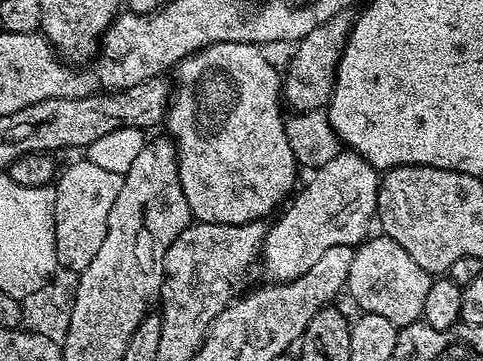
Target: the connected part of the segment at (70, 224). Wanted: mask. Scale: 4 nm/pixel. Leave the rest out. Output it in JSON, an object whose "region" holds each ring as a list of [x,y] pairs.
{"region":[[[86,159],[60,172],[54,184],[54,229],[57,257],[63,269],[82,273],[97,257],[108,235],[109,215],[123,187],[123,175],[102,169]]]}

